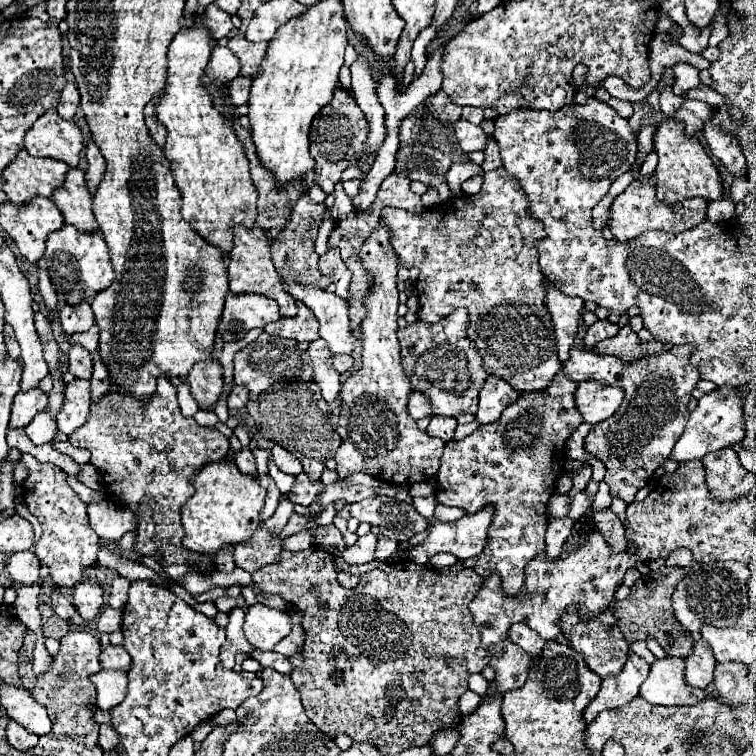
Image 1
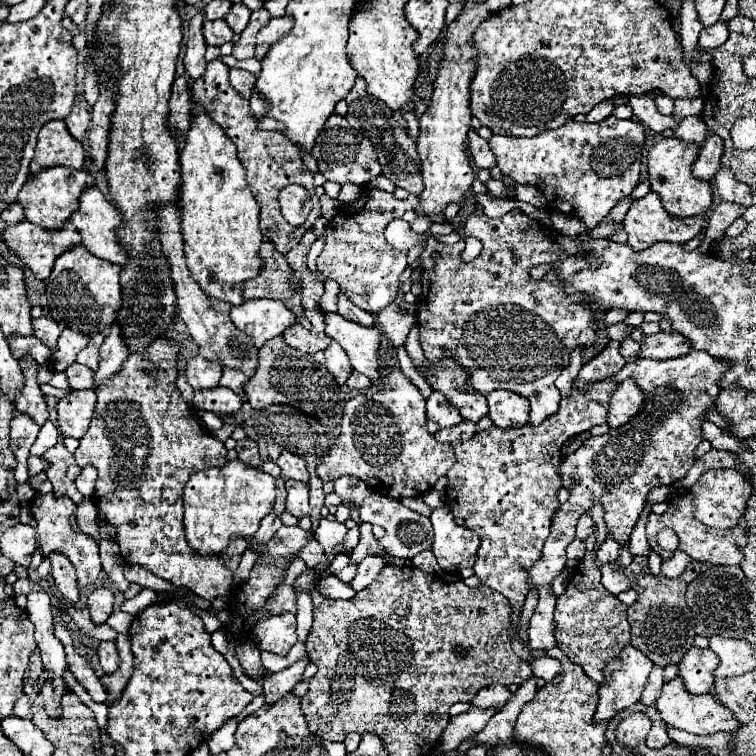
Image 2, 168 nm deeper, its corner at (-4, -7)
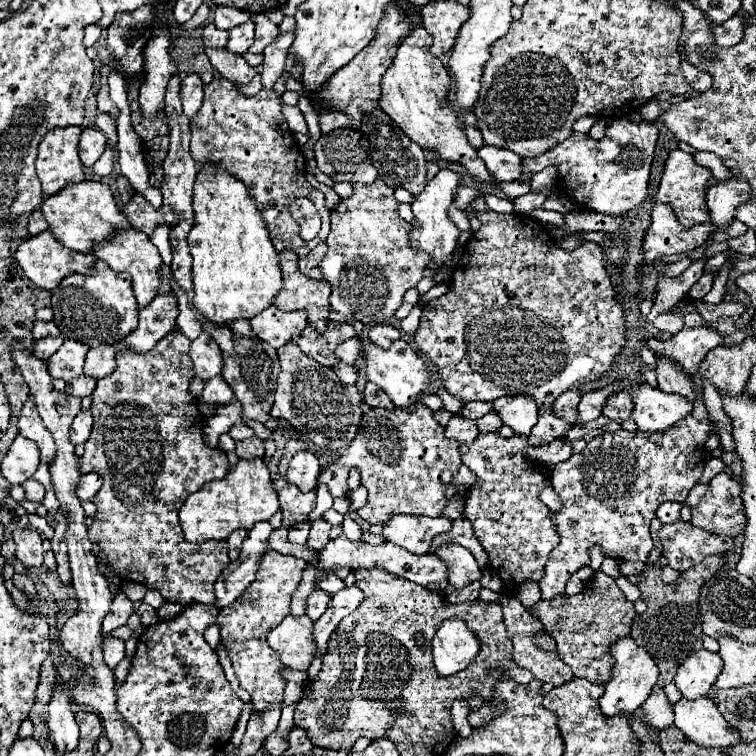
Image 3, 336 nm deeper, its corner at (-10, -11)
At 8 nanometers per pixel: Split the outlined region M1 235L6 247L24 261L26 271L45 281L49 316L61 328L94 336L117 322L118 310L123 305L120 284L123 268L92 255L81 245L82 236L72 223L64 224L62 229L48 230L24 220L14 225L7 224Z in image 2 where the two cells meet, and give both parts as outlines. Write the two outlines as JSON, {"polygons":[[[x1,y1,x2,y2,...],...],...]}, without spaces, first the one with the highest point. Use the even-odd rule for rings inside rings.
{"polygons":[[[24,220,14,225,7,224,5,230,1,232,1,235,2,240,6,243,6,247,8,247,14,255,18,256,21,261,24,261,26,271,32,272,34,278,42,281,50,277,58,256,61,255,61,253,70,251,70,248,80,245,82,241,82,236,79,234,79,231,76,230,76,227,70,222,64,224,62,229,48,230]],[[81,244,61,253,54,263,50,277,45,280,49,316,61,328,72,329,86,336,106,331,117,322,118,310,123,305,120,284,122,269,120,265,95,257]]]}

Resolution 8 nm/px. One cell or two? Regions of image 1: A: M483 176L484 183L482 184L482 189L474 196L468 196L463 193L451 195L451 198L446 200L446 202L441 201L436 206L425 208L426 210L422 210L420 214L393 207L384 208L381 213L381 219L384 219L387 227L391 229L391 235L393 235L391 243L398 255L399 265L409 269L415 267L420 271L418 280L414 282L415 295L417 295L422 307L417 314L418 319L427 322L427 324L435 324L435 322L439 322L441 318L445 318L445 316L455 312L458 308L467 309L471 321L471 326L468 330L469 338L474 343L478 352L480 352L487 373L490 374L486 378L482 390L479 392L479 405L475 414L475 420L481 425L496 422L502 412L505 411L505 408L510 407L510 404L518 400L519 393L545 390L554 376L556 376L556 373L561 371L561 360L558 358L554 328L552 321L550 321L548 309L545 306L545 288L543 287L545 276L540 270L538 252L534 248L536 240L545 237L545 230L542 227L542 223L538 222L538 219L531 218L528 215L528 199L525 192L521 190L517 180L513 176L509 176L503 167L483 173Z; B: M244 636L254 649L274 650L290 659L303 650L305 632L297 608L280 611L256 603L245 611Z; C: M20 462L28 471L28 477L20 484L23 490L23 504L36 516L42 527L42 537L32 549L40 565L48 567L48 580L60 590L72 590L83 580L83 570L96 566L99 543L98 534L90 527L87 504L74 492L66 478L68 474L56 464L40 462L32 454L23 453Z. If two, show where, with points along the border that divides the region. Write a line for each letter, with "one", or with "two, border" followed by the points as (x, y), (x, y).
A: two, border (490, 375), (497, 375), (519, 392)
B: two, border (287, 611), (286, 613), (290, 618), (290, 631), (273, 649)
C: one

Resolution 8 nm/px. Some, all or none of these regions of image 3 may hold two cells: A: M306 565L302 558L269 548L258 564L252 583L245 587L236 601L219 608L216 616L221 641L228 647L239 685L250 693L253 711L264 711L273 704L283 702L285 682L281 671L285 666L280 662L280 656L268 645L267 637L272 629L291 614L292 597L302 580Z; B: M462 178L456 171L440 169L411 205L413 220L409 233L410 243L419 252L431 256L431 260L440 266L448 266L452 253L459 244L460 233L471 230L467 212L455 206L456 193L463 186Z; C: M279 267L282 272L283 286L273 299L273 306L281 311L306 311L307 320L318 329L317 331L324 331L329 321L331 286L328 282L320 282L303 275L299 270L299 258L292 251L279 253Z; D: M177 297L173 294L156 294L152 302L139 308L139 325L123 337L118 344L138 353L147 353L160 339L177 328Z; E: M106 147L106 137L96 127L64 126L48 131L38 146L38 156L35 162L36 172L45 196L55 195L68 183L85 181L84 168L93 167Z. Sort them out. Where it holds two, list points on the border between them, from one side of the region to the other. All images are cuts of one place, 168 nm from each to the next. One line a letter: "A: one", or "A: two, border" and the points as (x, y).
A: one
B: two, border (454, 204), (448, 208), (447, 212), (461, 231)
C: one
D: one
E: two, border (81, 127), (77, 151), (81, 164), (84, 167)

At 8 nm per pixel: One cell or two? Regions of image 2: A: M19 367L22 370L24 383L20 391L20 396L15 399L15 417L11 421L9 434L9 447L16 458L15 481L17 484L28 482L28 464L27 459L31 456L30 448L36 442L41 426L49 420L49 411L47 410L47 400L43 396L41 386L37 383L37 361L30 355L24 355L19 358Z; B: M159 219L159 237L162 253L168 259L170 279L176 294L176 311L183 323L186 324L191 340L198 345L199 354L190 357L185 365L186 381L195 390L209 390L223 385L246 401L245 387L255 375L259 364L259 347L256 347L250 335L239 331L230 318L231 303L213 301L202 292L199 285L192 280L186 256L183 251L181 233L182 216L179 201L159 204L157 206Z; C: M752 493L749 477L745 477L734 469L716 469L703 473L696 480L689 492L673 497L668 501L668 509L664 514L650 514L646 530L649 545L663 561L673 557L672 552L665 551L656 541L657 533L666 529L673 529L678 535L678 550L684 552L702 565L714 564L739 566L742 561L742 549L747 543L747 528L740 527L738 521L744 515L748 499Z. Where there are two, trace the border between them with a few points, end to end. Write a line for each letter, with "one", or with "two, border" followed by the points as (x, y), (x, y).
A: two, border (16, 413), (29, 415), (40, 426)
B: two, border (198, 354), (214, 360), (221, 367), (219, 384)
C: two, border (689, 492), (692, 495), (693, 515), (700, 521), (715, 528), (730, 528), (737, 525)

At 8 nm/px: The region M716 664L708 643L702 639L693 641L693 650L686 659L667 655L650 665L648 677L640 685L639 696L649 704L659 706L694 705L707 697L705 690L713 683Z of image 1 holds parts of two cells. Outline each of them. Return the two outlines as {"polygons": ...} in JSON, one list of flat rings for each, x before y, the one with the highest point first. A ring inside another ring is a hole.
{"polygons":[[[704,640,693,641,693,650,685,659,685,681,689,686,706,690,713,683,716,659]],[[665,656,649,668,648,677,640,685,639,696,659,706,694,705,707,697,705,690,689,686,685,681,685,659]]]}

